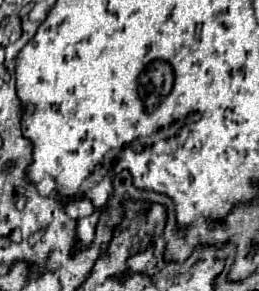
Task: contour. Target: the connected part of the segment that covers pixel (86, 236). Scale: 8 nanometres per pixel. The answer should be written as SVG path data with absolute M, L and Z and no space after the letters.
M94 212L92 216L88 216L88 218L84 218L84 220L78 220L78 228L76 228L78 244L76 244L76 246L86 246L86 244L92 242L96 222L98 222L98 212Z

